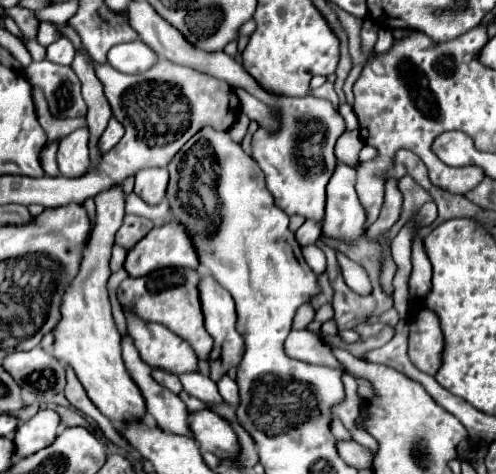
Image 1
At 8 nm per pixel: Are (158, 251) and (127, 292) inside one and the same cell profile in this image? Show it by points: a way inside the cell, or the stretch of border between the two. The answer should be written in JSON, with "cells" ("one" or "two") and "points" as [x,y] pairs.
{"cells":"two","points":[[129,277],[140,278],[146,276],[147,274],[150,274],[151,272],[154,272],[155,270],[162,270],[163,268],[170,267],[199,270]]}

